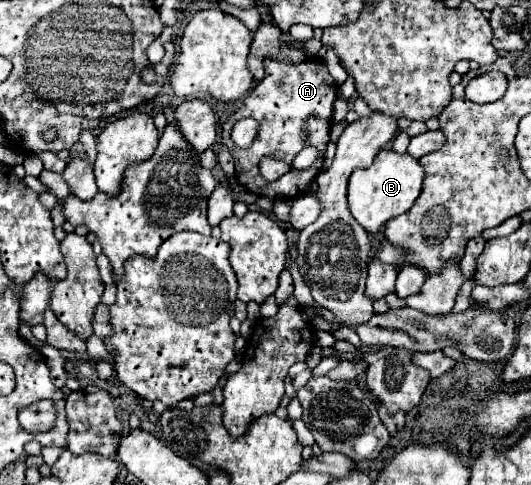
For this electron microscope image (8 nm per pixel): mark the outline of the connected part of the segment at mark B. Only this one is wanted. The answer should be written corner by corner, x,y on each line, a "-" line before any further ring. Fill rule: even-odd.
381,150
367,170
355,170
347,186
347,204
351,216
369,232
379,232
391,218
407,212
421,194
423,166
409,154

